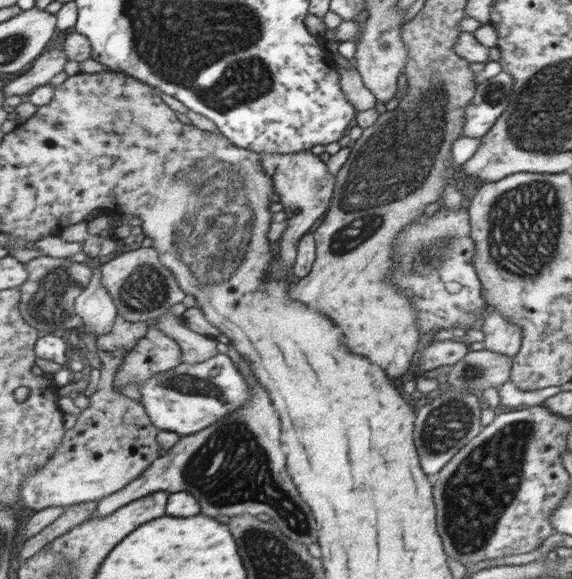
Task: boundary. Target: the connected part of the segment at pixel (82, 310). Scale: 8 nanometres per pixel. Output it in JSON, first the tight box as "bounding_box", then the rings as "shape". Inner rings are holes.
{"bounding_box":[76,266,118,336],"shape":[[[100,266],[95,268],[95,276],[92,276],[91,284],[87,285],[83,294],[76,300],[76,309],[84,320],[84,331],[89,335],[98,336],[111,332],[111,326],[118,316],[117,309],[107,290],[101,286]]]}

